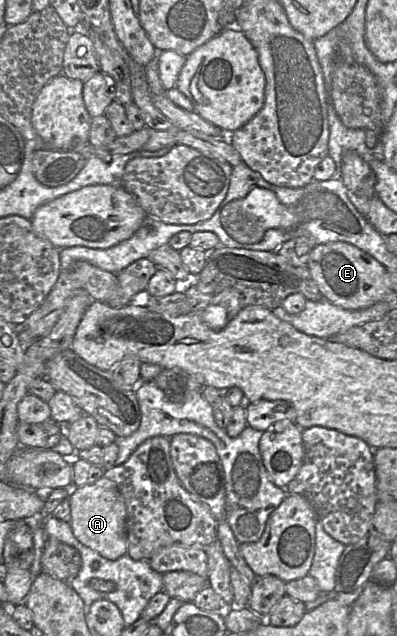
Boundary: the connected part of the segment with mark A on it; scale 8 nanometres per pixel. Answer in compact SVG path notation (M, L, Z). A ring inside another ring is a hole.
M102 476L93 484L78 487L68 499L72 532L81 544L109 560L117 560L127 553L127 510L114 481Z

